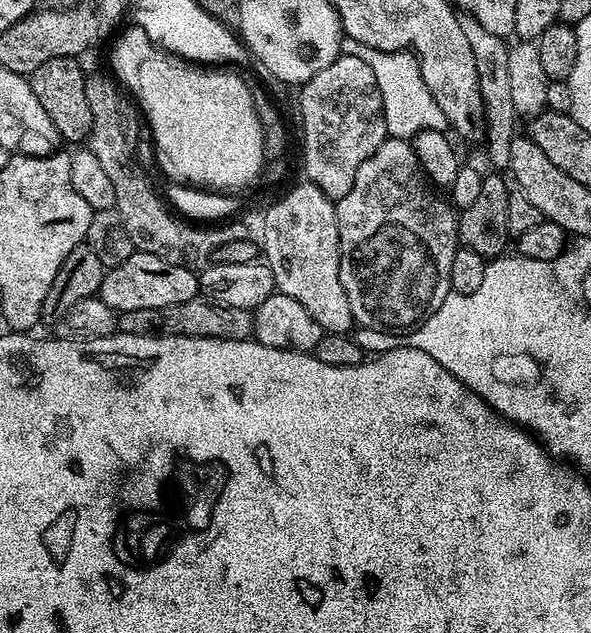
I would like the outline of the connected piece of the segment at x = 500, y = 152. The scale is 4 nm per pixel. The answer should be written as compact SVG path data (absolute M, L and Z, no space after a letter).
M461 19L462 34L466 34L470 42L470 54L474 54L474 66L478 66L478 90L482 90L484 103L484 134L488 144L488 160L493 169L504 170L510 165L510 146L518 135L516 120L518 114L514 110L514 102L510 102L510 58L509 45L505 37L490 34L477 20Z

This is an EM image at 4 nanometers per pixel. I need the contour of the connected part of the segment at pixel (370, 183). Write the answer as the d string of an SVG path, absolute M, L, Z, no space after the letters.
M387 137L382 142L382 146L378 146L378 150L374 150L374 154L370 154L370 158L366 158L366 162L362 162L362 166L358 166L358 174L354 174L354 185L350 188L350 193L335 201L336 221L338 222L338 234L340 235L342 290L346 290L346 298L350 298L352 318L359 327L376 328L380 332L389 334L400 332L403 328L411 330L417 327L429 312L438 310L438 306L442 306L442 302L446 302L448 293L453 291L452 267L456 264L456 248L458 249L458 241L460 239L458 212L445 197L443 199L433 190L436 191L429 182L424 167L413 150L411 143L406 140Z

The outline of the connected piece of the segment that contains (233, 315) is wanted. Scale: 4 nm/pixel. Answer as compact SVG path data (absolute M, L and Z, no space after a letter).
M197 298L190 302L178 302L178 306L162 306L154 310L130 310L119 313L119 331L135 336L147 336L149 333L158 336L189 336L190 338L222 338L223 340L247 340L253 335L253 313L246 308L231 308L221 304L213 304L207 298Z

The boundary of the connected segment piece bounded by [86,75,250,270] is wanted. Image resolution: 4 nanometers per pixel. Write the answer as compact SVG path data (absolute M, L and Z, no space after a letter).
M89 75L86 79L86 98L90 102L92 115L92 132L88 135L86 144L92 149L94 158L98 158L106 174L110 174L116 199L115 209L122 218L122 226L126 226L126 234L130 234L130 242L135 251L154 254L158 258L166 258L166 262L174 266L186 266L196 270L207 265L214 250L226 242L249 238L250 231L244 224L216 222L211 226L201 226L181 218L169 207L165 197L152 189L151 182L144 177L144 172L136 161L136 143L140 140L140 128L142 132L141 117L133 101L121 91L115 79L107 80L104 76Z

